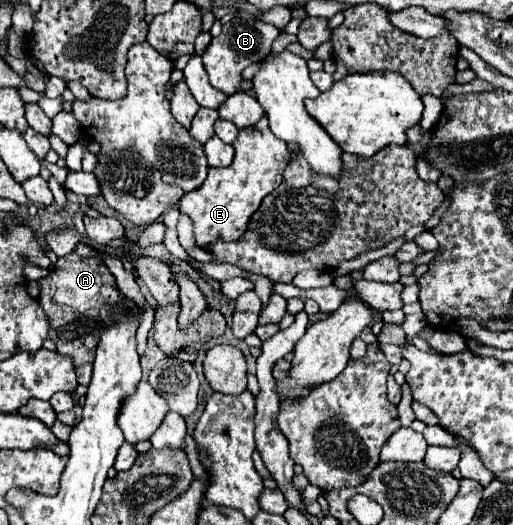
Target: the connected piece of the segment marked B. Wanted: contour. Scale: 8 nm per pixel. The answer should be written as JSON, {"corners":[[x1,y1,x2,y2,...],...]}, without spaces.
{"corners":[[233,18,231,22,223,24,223,30,219,36,215,36,211,40,211,44,207,46,207,50,201,54,203,66,209,74,209,82,225,92,227,96,237,92,239,84,241,84,241,72,249,66,255,64,257,60,263,60,269,52,271,52,271,44,273,40,279,36,279,28,275,28,273,24,263,24,257,20,241,20,241,18]]}

